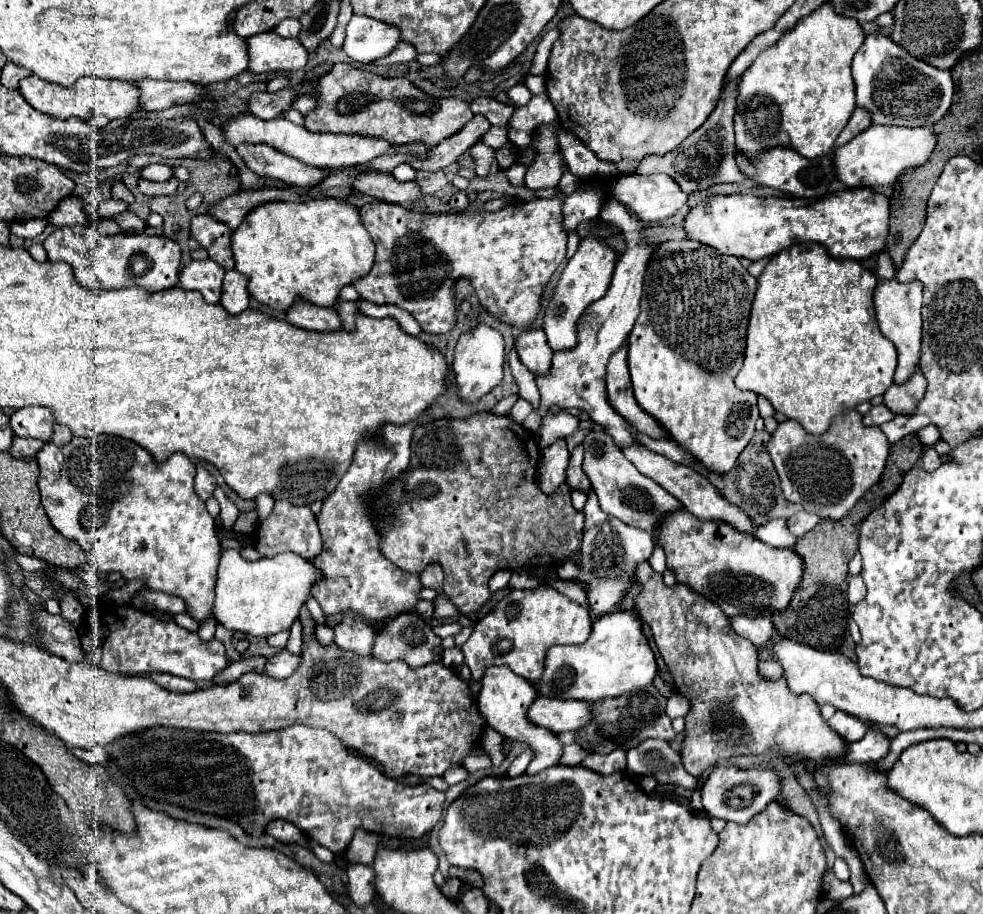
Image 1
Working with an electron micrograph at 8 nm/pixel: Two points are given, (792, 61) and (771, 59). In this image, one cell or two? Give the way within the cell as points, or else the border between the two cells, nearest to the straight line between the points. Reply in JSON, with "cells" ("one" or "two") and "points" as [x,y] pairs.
{"cells":"one","points":[[781,58]]}

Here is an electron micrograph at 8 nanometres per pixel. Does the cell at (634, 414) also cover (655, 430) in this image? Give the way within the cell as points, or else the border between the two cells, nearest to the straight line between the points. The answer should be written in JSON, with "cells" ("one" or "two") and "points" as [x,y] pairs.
{"cells":"one","points":[[645,419]]}

